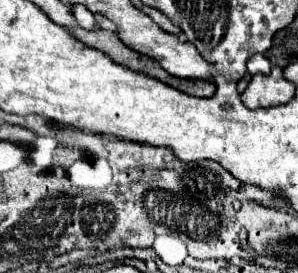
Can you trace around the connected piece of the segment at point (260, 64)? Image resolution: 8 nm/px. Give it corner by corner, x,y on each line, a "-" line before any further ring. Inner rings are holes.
261,53
253,55
247,63
247,72
250,73
250,75
257,73
269,74
270,70
270,61

